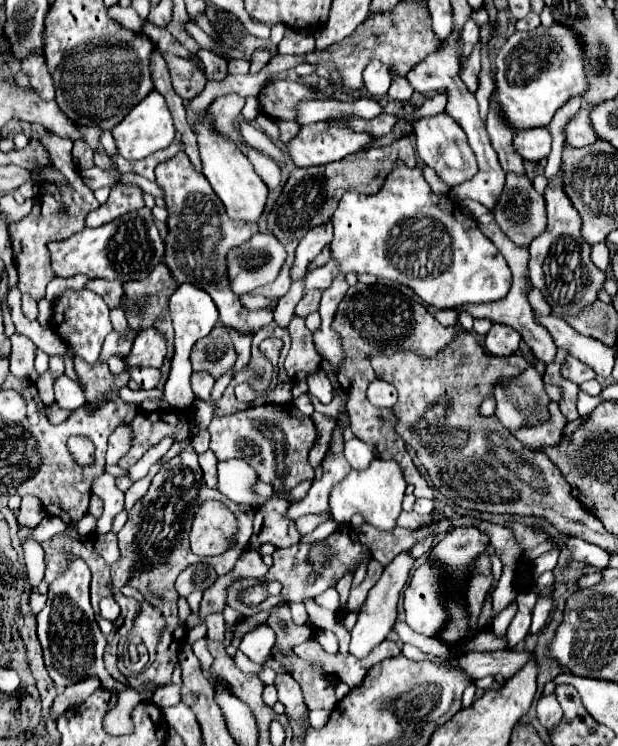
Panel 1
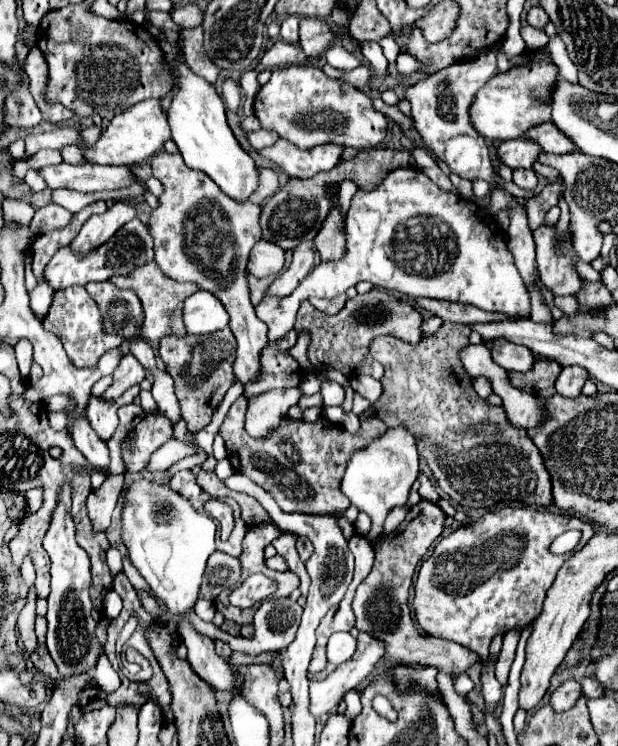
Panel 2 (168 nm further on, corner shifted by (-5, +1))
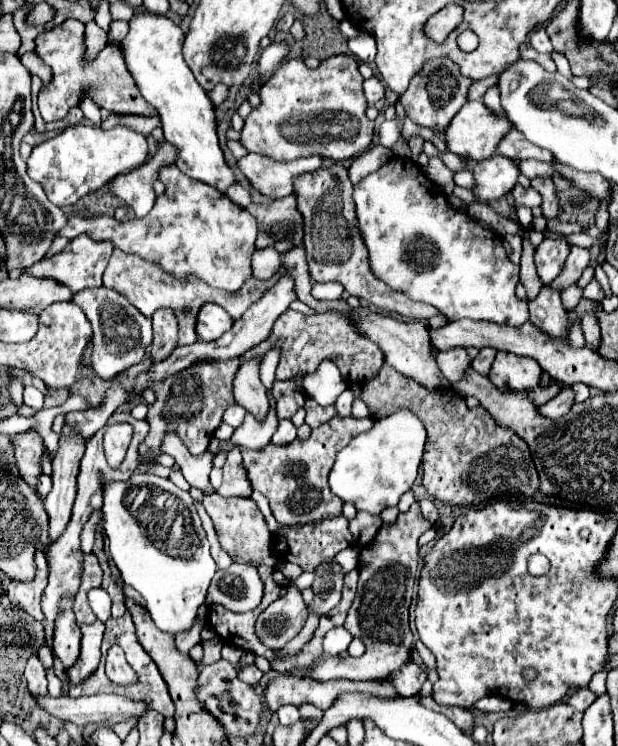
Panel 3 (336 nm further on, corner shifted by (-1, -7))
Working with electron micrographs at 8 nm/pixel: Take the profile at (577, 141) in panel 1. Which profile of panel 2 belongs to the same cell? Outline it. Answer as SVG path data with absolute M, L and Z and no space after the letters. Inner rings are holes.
M552 121L542 123L538 127L532 127L530 131L526 131L526 137L534 139L536 143L540 143L540 147L546 153L564 155L564 153L574 153L576 151L576 145L558 127L554 127Z

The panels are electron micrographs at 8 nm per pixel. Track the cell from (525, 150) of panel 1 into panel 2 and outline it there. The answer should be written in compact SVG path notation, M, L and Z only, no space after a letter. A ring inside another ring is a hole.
M524 137L502 141L502 145L498 147L498 157L512 169L532 167L532 163L538 159L540 153L542 153L540 147L536 147L536 143Z

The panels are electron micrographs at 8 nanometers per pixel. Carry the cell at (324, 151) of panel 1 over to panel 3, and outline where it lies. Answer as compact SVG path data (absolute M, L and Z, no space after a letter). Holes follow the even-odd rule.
M248 153L238 159L238 169L250 185L270 199L282 199L292 193L292 179L304 171L314 171L322 165L320 157L300 157L294 161L272 161L264 155Z

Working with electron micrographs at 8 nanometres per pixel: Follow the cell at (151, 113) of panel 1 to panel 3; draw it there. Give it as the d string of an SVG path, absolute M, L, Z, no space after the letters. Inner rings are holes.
M74 125L64 133L40 143L28 157L28 173L42 183L48 199L58 205L76 205L82 197L104 187L116 175L140 167L148 159L146 137L126 129L114 127L110 131L92 125Z

